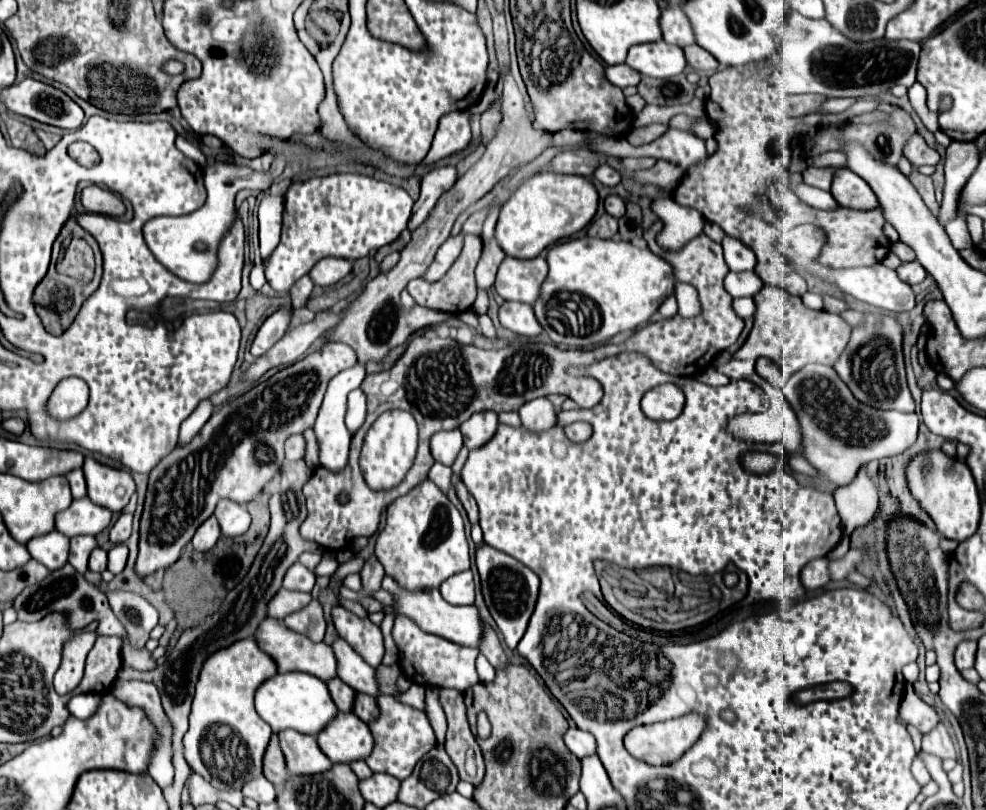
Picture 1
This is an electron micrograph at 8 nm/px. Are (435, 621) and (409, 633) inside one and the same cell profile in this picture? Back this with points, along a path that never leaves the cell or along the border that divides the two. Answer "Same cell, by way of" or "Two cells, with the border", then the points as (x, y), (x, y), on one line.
Two cells, with the border (396, 614), (405, 615), (413, 619), (415, 624), (418, 624), (426, 633), (439, 635), (458, 645), (481, 650)

